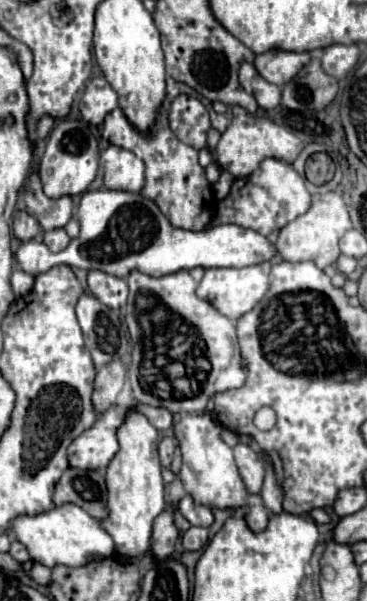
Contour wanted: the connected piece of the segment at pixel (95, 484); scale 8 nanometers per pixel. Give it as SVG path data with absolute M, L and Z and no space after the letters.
M66 469L60 477L52 501L56 507L64 503L74 503L82 507L96 519L108 515L106 509L106 483L102 471L84 471L84 469Z

